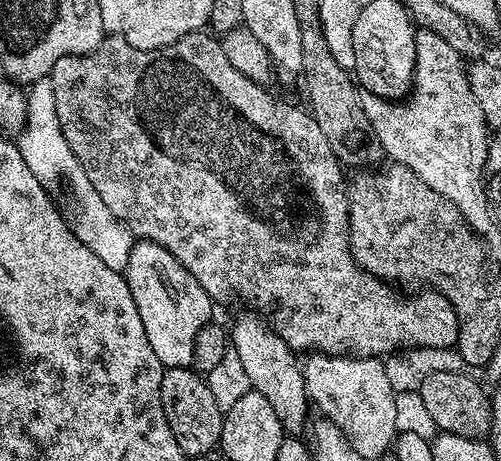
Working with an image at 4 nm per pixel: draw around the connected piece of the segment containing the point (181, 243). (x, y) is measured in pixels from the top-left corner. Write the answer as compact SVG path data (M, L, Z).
M209 31L193 32L176 42L172 42L172 46L164 46L160 50L136 50L132 46L128 46L128 42L124 42L122 36L106 34L103 35L100 46L96 46L96 50L92 50L89 54L60 58L60 62L56 62L56 66L52 66L48 79L52 82L52 91L54 97L56 97L56 115L60 117L60 130L64 130L64 138L68 142L68 146L72 146L72 154L76 154L80 166L84 166L84 174L88 174L88 182L92 182L96 194L100 194L100 202L104 202L104 206L108 206L108 210L112 210L114 217L129 229L135 237L156 242L171 252L189 270L192 278L196 278L196 282L200 282L200 286L204 286L204 290L210 295L211 301L218 302L218 300L228 299L229 296L239 296L246 303L243 305L249 306L259 316L263 317L266 323L270 325L272 331L280 338L284 338L284 342L295 354L303 354L302 352L306 352L305 354L325 354L327 356L369 356L371 358L382 358L387 354L397 353L399 350L420 347L453 348L457 345L458 315L452 306L452 302L448 302L448 298L442 295L441 292L425 290L426 292L418 292L415 296L401 296L400 293L393 292L390 289L393 287L389 283L383 282L378 277L373 276L371 272L365 272L363 268L359 268L358 263L354 260L353 254L350 253L350 219L348 218L348 202L346 201L348 184L344 176L342 180L342 171L344 171L344 168L336 158L336 154L332 154L332 146L328 146L328 138L324 138L320 126L314 121L313 116L310 115L305 107L297 108L294 104L285 104L284 101L277 100L269 92L271 90L269 87L257 84L252 78L240 74L240 70L236 70L236 66L232 66L232 62L228 62L228 57L224 55L221 43Z

